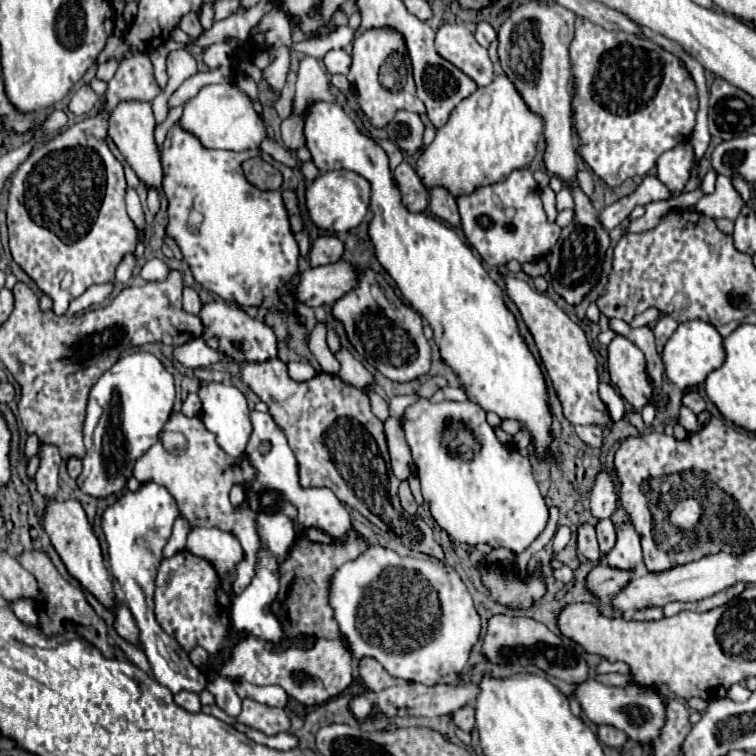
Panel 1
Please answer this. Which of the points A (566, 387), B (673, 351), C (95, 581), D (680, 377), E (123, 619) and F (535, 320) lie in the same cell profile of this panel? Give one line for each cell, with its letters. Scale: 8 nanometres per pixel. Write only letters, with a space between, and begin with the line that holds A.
A F
B D
C
E

